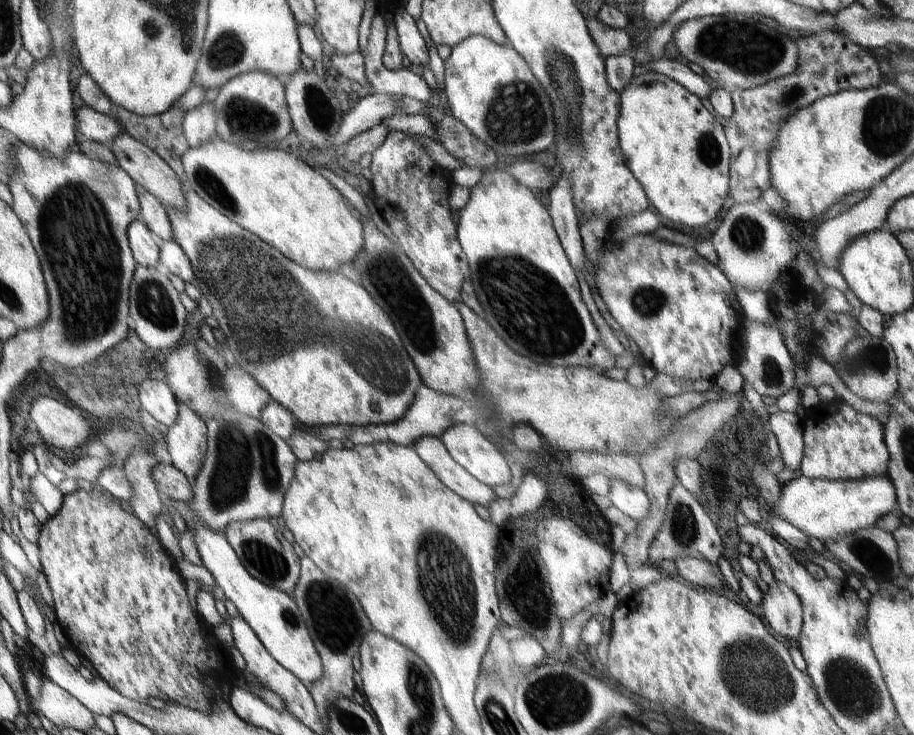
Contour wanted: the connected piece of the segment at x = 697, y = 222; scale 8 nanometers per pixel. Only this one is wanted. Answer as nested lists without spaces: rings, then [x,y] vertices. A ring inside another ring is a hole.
[[[638,70],[632,82],[620,92],[617,125],[627,165],[663,221],[684,228],[700,228],[718,216],[729,195],[729,166],[732,159],[724,127],[704,107],[700,98],[663,74]]]

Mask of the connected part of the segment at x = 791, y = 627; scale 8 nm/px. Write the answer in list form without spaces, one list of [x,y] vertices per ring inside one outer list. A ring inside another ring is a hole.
[[[775,581],[763,593],[764,617],[775,632],[793,642],[800,636],[803,625],[803,610],[798,596],[784,582]]]

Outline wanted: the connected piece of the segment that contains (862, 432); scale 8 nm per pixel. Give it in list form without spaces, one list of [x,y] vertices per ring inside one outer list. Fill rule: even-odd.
[[[838,398],[830,404],[821,404],[816,411],[808,411],[801,427],[804,441],[802,476],[837,481],[887,475],[890,453],[884,442],[882,419],[860,413]]]

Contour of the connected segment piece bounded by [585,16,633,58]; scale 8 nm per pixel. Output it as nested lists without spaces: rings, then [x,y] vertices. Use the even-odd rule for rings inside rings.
[[[587,17],[588,32],[594,39],[600,54],[608,58],[610,56],[620,56],[622,52],[628,52],[632,48],[633,38],[626,34],[624,29],[614,29],[604,26],[597,17]]]

